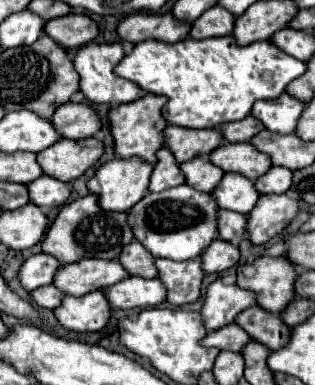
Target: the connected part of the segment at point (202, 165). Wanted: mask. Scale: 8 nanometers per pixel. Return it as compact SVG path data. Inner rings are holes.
M199 156L189 162L183 162L181 170L185 174L187 184L201 192L213 192L213 188L221 182L221 176L225 174L221 168L213 166L207 156Z

